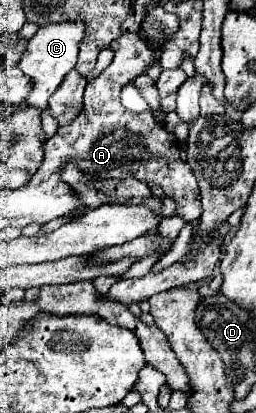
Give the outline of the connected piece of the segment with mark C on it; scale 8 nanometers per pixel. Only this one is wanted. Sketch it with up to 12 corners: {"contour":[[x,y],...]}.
{"contour":[[83,20],[45,24],[19,68],[35,82],[29,104],[45,110],[75,68]]}

